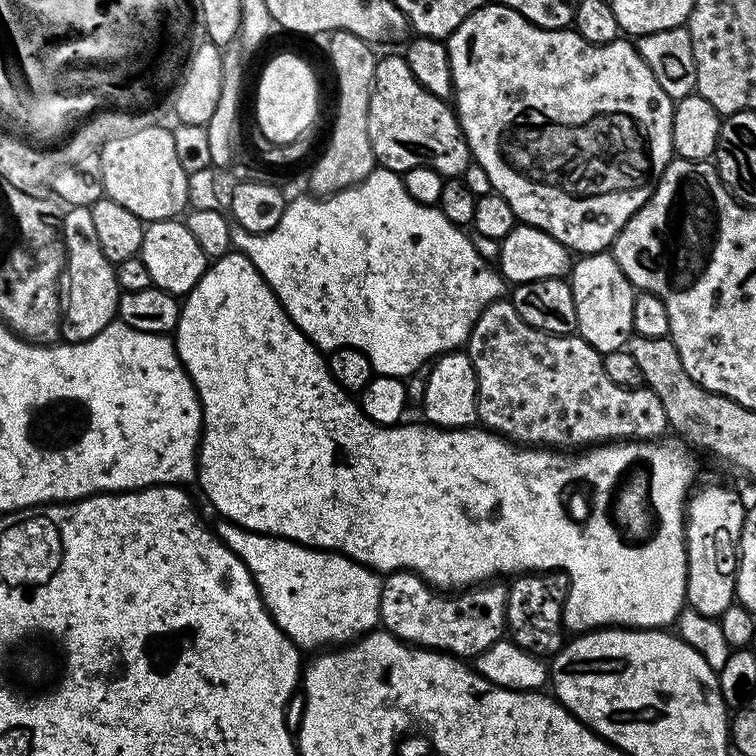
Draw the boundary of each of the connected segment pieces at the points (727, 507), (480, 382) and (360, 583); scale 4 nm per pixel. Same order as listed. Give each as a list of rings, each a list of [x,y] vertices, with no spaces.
[[[704,488],[693,495],[686,504],[686,523],[684,525],[684,545],[688,551],[686,570],[686,604],[689,609],[704,616],[718,618],[728,611],[736,598],[736,566],[740,555],[740,535],[746,511],[745,501],[740,501],[736,492],[728,488]]]
[[[501,298],[495,300],[490,306],[486,306],[486,310],[482,310],[478,322],[474,322],[472,332],[466,338],[466,344],[468,344],[466,346],[466,353],[473,364],[474,374],[477,376],[476,402],[479,423],[487,428],[488,431],[495,432],[497,436],[511,440],[514,444],[521,446],[543,446],[549,450],[580,450],[585,446],[595,446],[609,442],[652,442],[657,438],[663,437],[660,436],[663,432],[667,433],[669,431],[666,410],[662,410],[662,402],[658,402],[658,394],[651,392],[647,386],[631,388],[618,386],[610,378],[610,374],[606,374],[604,356],[598,350],[594,350],[594,346],[587,344],[578,334],[555,336],[554,334],[546,334],[542,330],[530,327],[526,322],[522,322],[522,318],[518,318],[518,310],[514,310],[514,306],[507,299]]]
[[[249,531],[240,534],[237,540],[229,539],[227,545],[230,550],[234,550],[234,554],[238,554],[238,558],[242,558],[242,562],[250,570],[262,602],[274,622],[301,649],[320,650],[325,646],[344,646],[373,631],[380,624],[384,585],[381,573],[373,572],[371,568],[354,562],[341,552],[307,548],[305,544],[284,540],[280,536],[263,536],[260,532]]]

